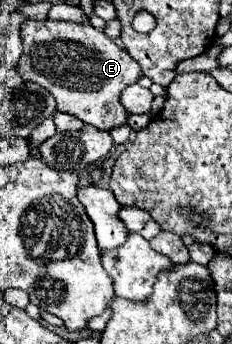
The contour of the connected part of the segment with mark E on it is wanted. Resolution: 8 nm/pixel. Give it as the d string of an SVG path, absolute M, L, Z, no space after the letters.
M28 19L20 27L20 37L24 51L18 73L24 81L32 81L48 89L58 103L58 111L70 113L104 131L128 123L130 113L120 103L120 93L122 89L138 83L142 69L138 61L134 61L130 53L116 45L104 31L72 21Z

